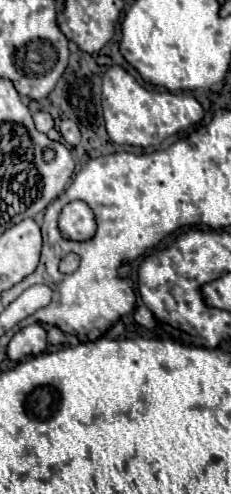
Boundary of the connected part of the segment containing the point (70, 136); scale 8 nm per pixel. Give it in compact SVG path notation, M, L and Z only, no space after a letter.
M62 119L62 123L60 123L60 135L64 137L64 141L68 143L68 145L78 145L80 143L80 129L78 129L78 125L74 123L74 121L70 121L70 119Z

